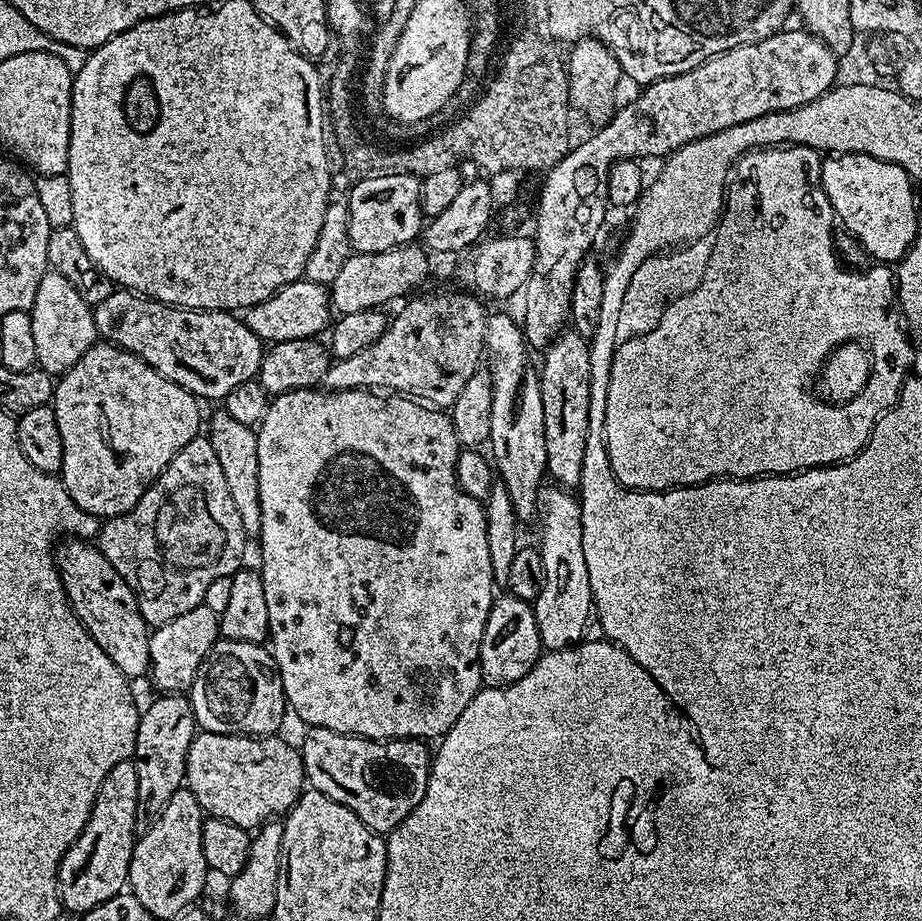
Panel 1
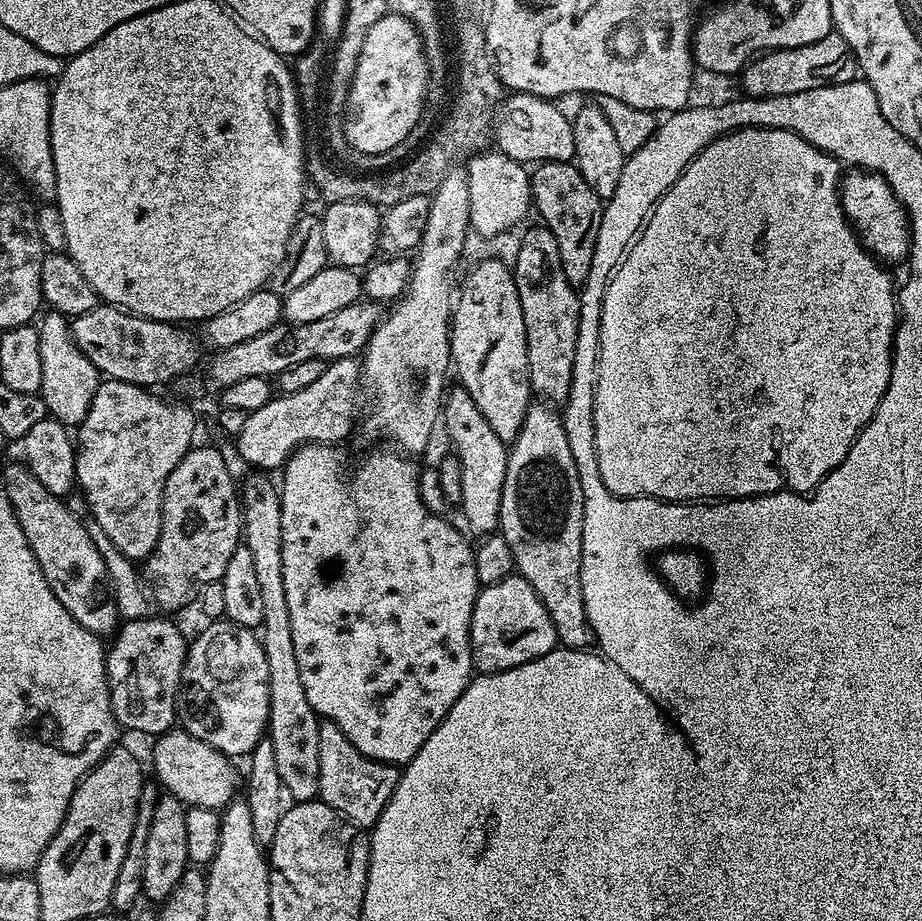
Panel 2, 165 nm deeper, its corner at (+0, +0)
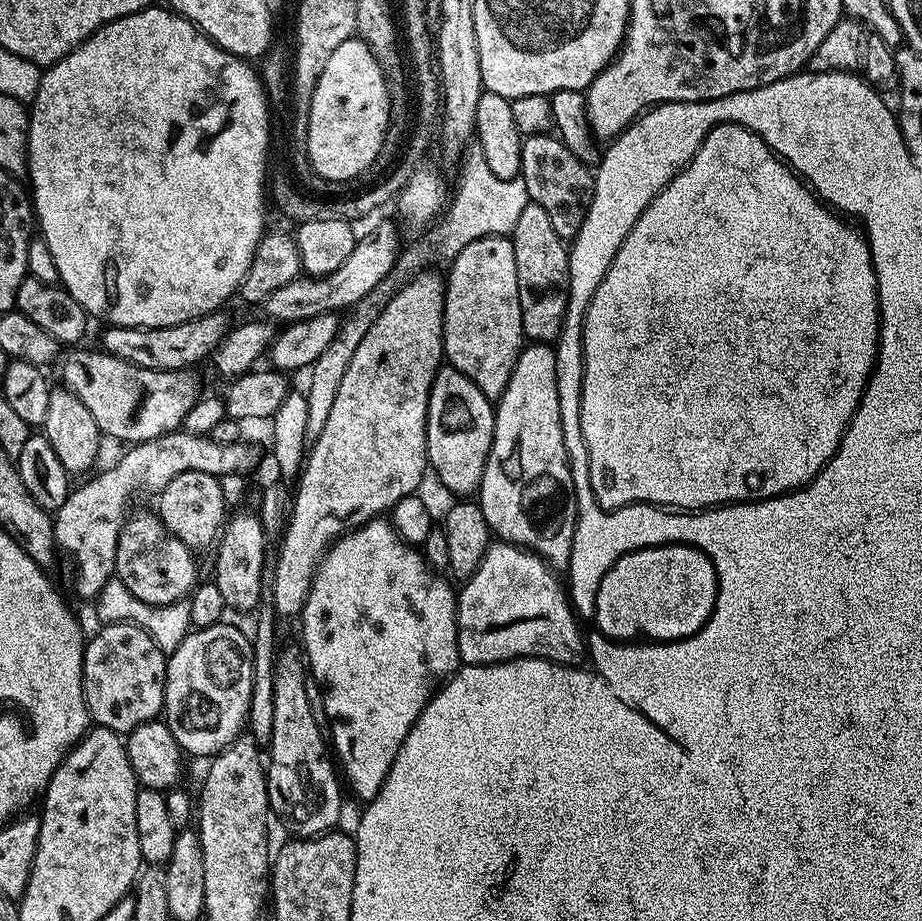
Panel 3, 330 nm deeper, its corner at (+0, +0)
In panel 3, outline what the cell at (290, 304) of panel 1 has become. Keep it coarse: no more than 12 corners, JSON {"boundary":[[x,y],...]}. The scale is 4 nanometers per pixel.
{"boundary":[[217,310],[161,328],[105,327],[103,351],[159,372],[211,357]]}

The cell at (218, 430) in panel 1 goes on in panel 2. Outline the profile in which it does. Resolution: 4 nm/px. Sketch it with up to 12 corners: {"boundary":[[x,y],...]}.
{"boundary":[[248,474],[242,544],[262,597],[267,728],[322,727],[306,699],[282,582],[275,483]]}

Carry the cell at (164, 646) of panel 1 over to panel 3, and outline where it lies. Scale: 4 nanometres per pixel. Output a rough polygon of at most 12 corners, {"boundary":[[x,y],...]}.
{"boundary":[[137,624],[84,646],[93,725],[127,734],[164,711],[166,653]]}

